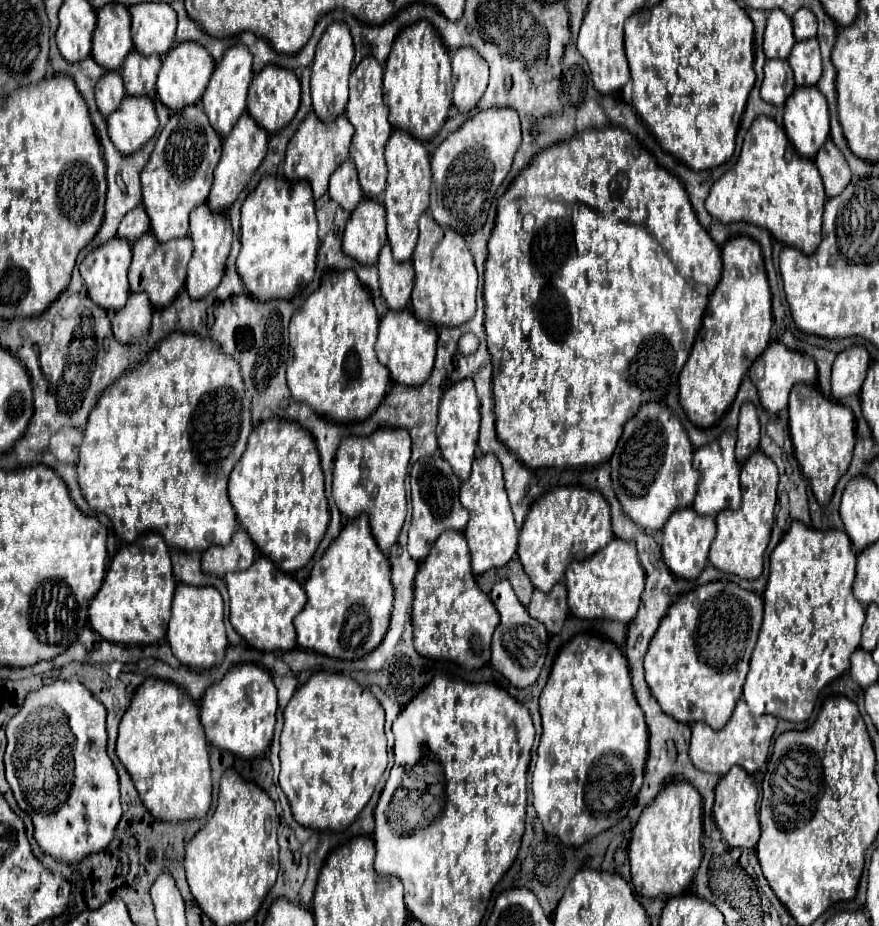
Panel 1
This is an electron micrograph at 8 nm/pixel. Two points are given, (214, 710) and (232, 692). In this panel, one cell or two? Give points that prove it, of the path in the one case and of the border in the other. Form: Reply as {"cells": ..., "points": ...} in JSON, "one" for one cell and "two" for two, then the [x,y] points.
{"cells":"one","points":[[214,708],[231,701]]}

